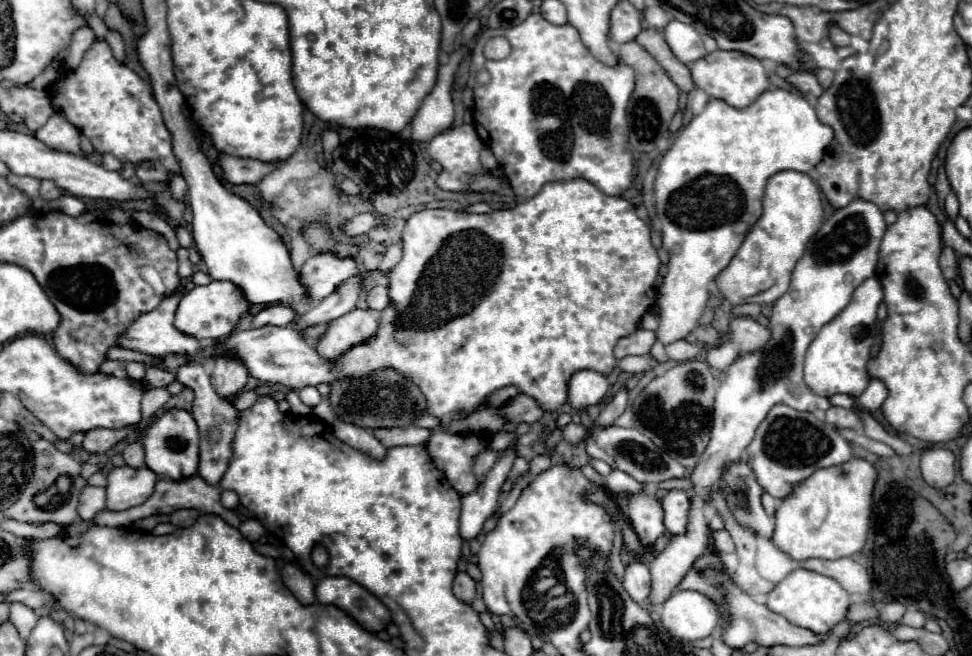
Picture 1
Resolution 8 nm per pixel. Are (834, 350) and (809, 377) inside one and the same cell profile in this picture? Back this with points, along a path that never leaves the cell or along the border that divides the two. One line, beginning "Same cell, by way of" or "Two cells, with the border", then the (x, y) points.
Same cell, by way of (812, 380)

